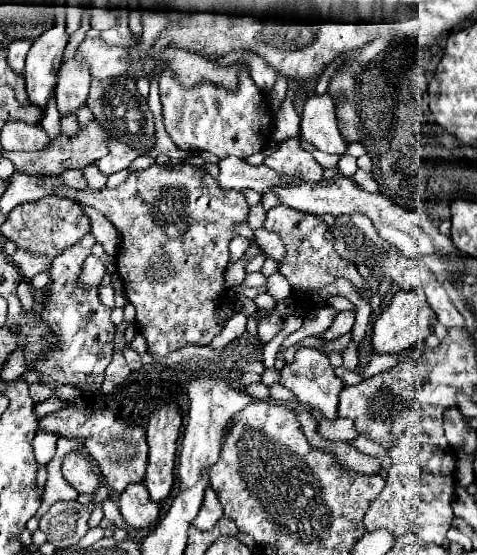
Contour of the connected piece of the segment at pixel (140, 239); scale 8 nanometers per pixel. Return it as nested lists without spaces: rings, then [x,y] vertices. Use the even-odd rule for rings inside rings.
[[[187,163],[177,165],[151,165],[143,171],[129,175],[125,183],[115,189],[77,191],[71,187],[59,189],[61,197],[69,197],[77,203],[91,205],[103,213],[119,231],[121,243],[115,257],[117,273],[123,279],[125,295],[137,309],[137,325],[147,345],[157,355],[167,355],[187,345],[209,345],[213,337],[221,333],[225,321],[221,315],[229,309],[229,297],[225,287],[225,269],[229,263],[229,241],[235,237],[235,227],[247,221],[249,205],[241,191],[225,191],[215,179],[201,167]]]

